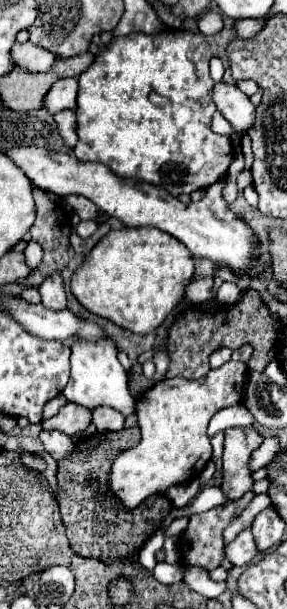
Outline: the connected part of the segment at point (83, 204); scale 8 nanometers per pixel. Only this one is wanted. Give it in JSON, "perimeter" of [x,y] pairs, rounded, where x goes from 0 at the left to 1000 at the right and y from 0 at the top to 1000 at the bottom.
{"perimeter":[[[244,320],[244,323],[230,323],[230,333],[237,333],[237,337],[272,350],[272,356],[293,360],[293,363],[307,363],[307,360],[334,360],[334,353],[341,353],[334,337],[328,337],[321,330],[307,330],[300,323]]]}

